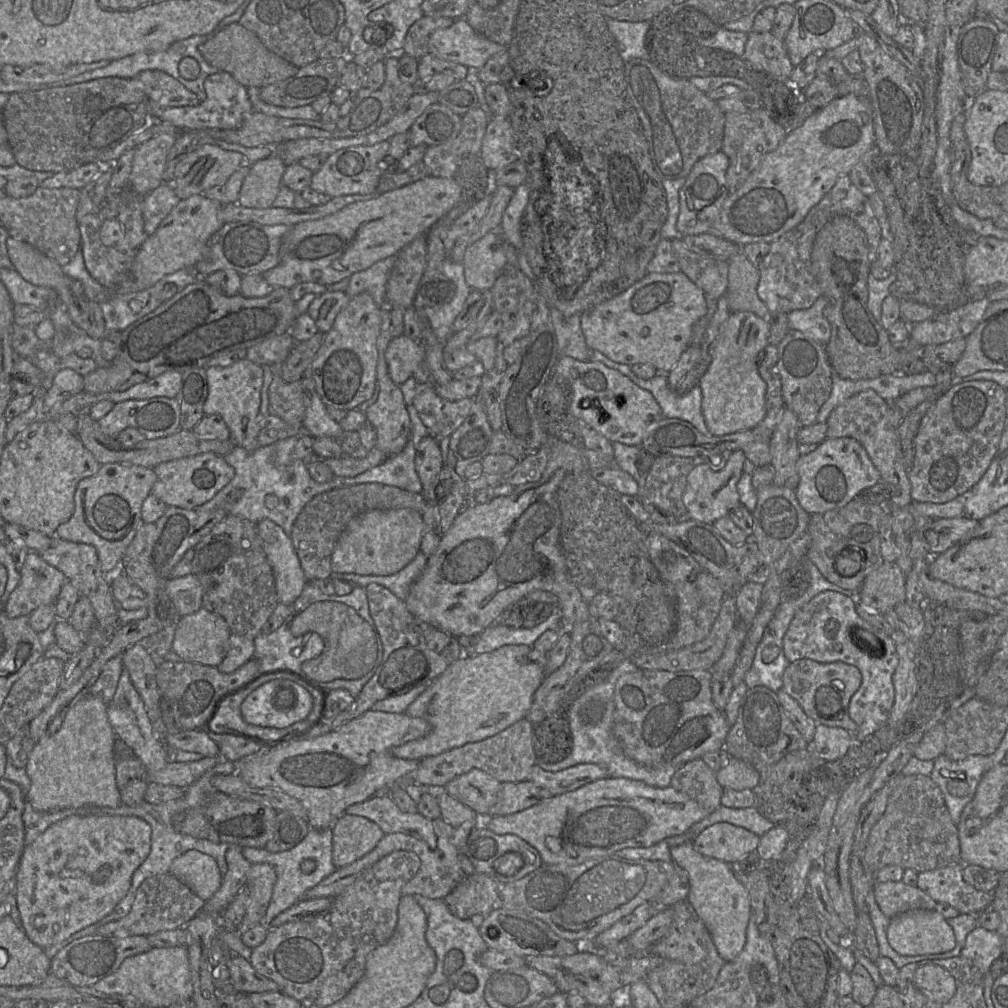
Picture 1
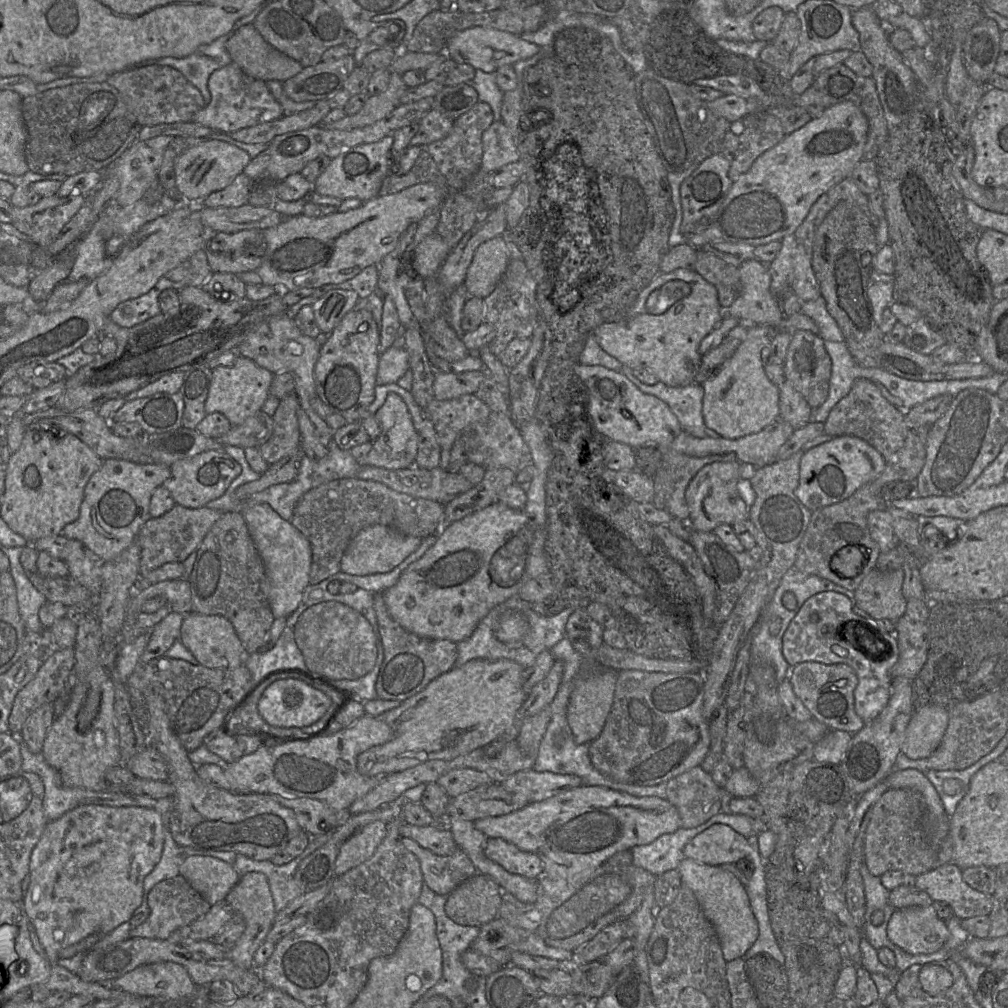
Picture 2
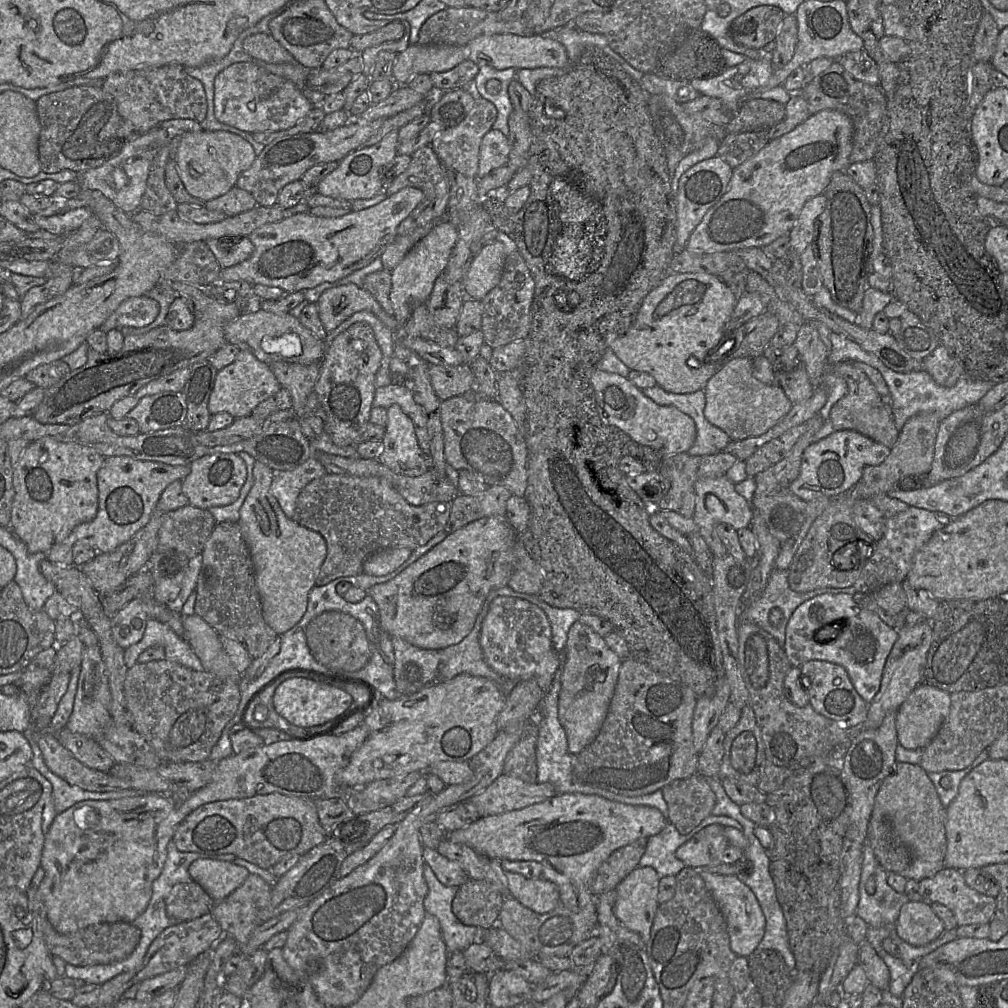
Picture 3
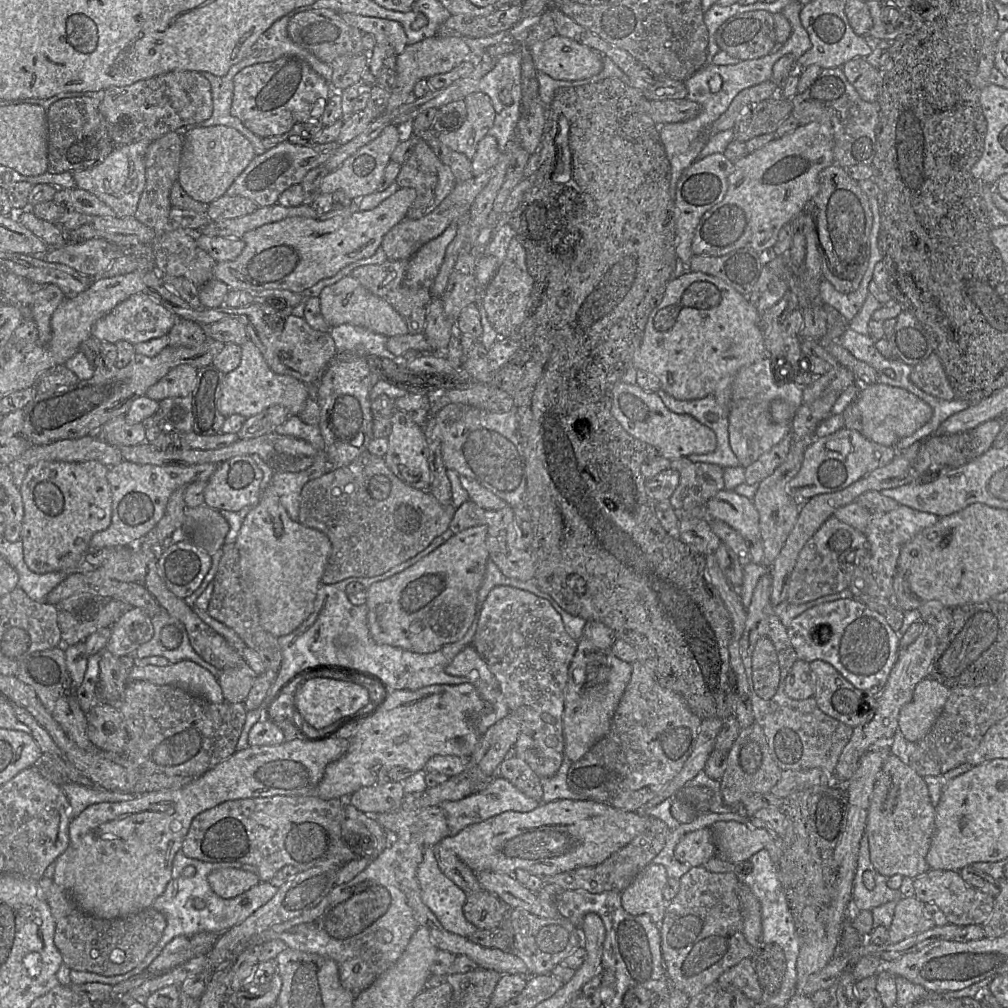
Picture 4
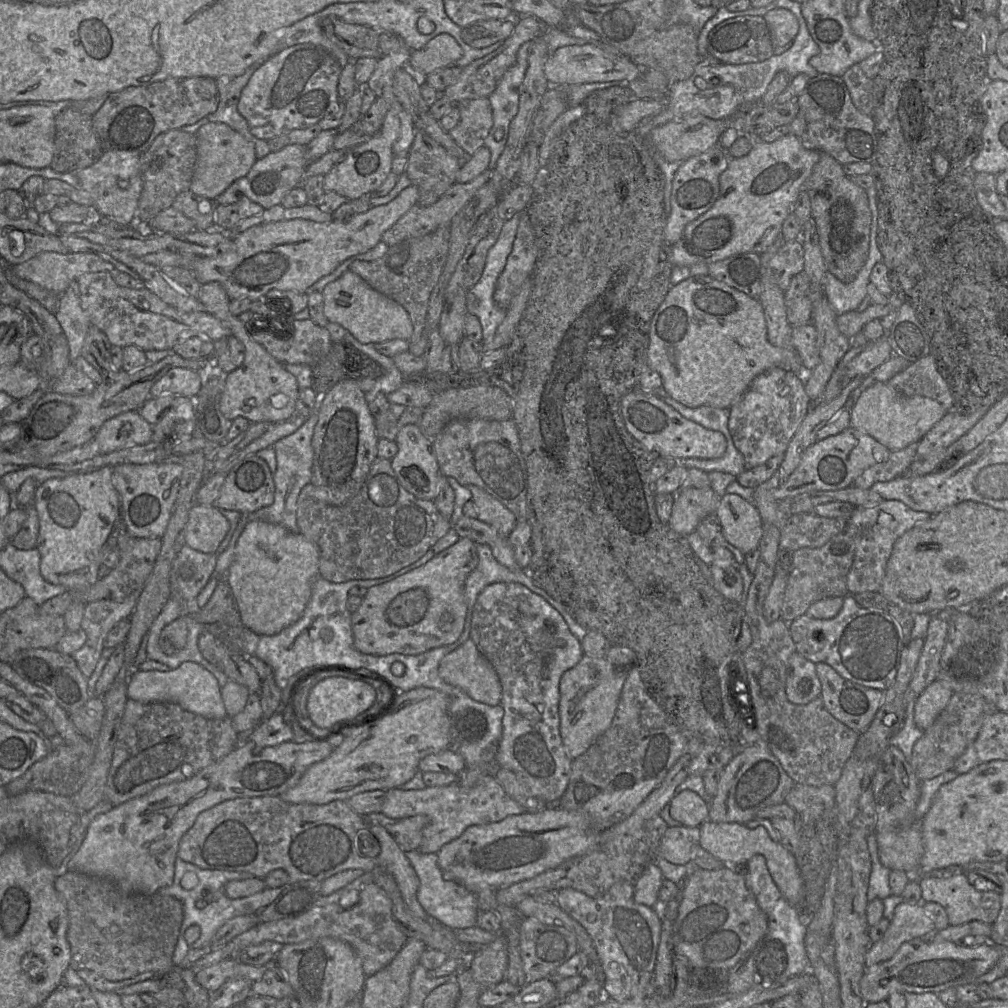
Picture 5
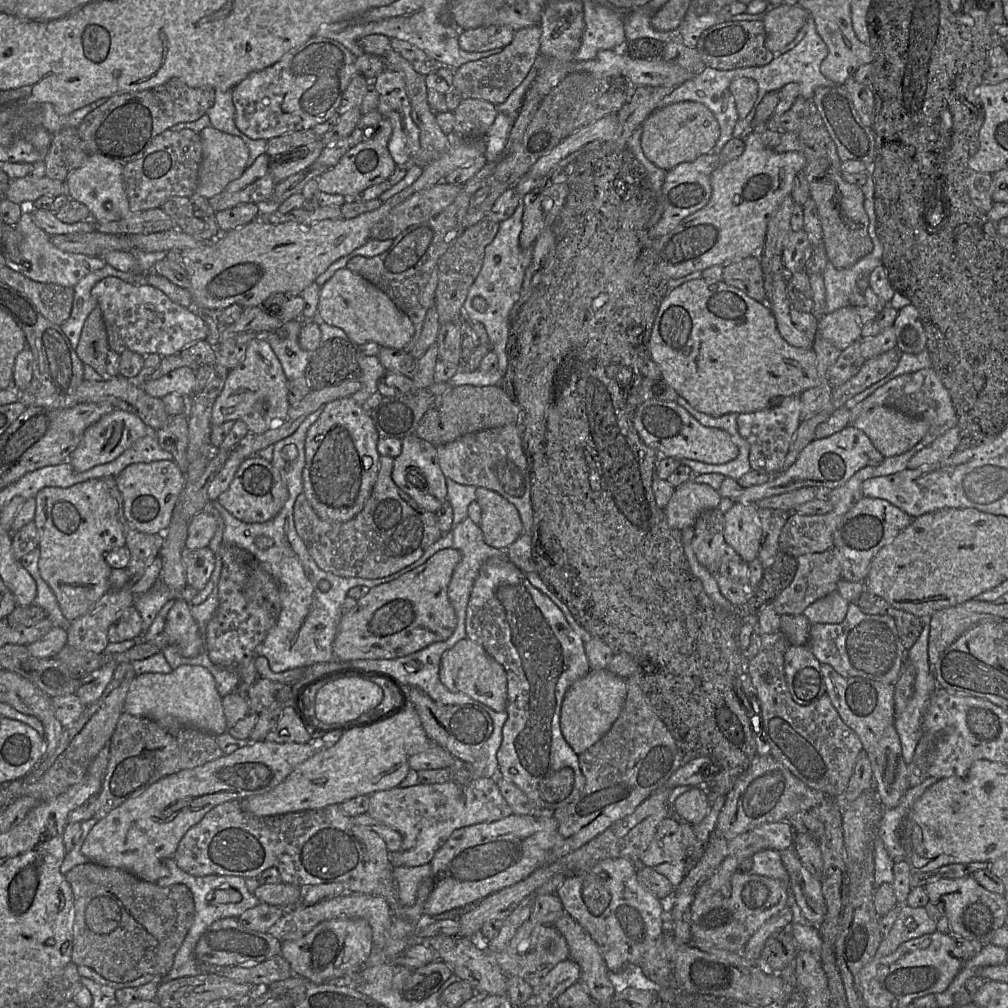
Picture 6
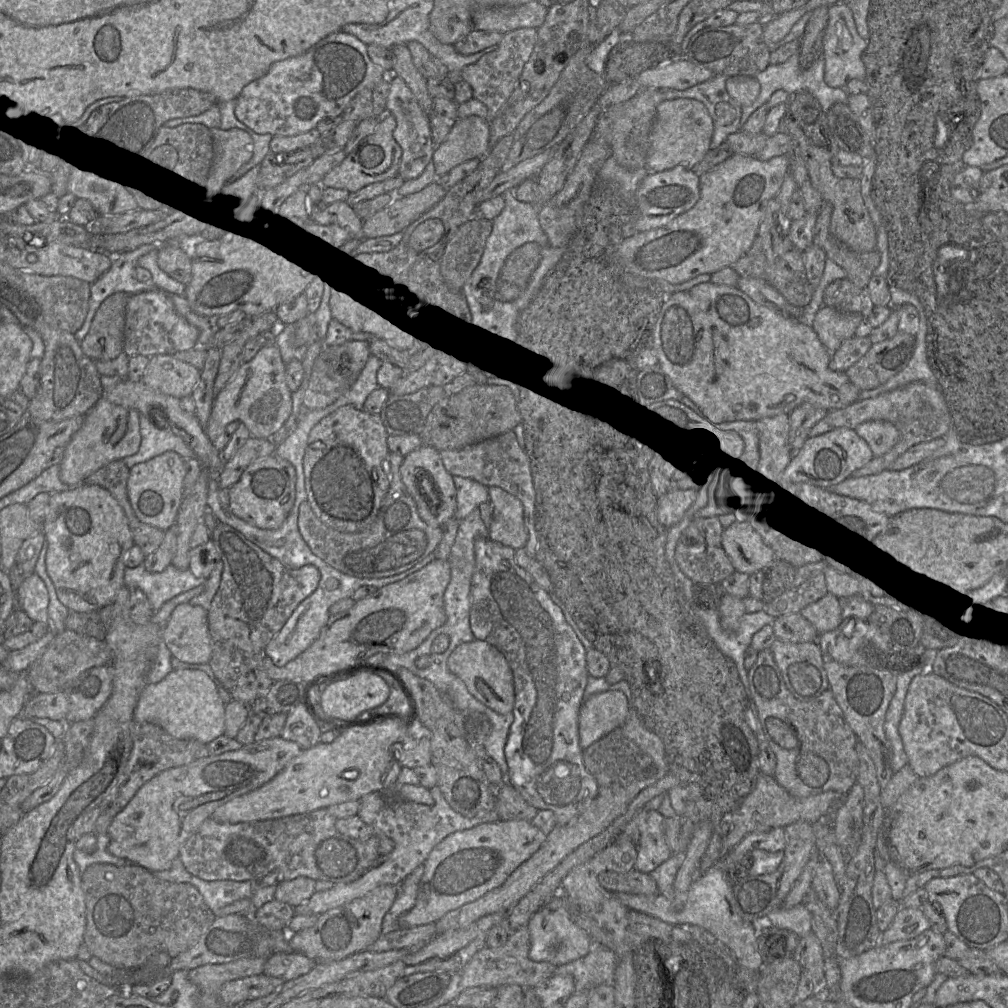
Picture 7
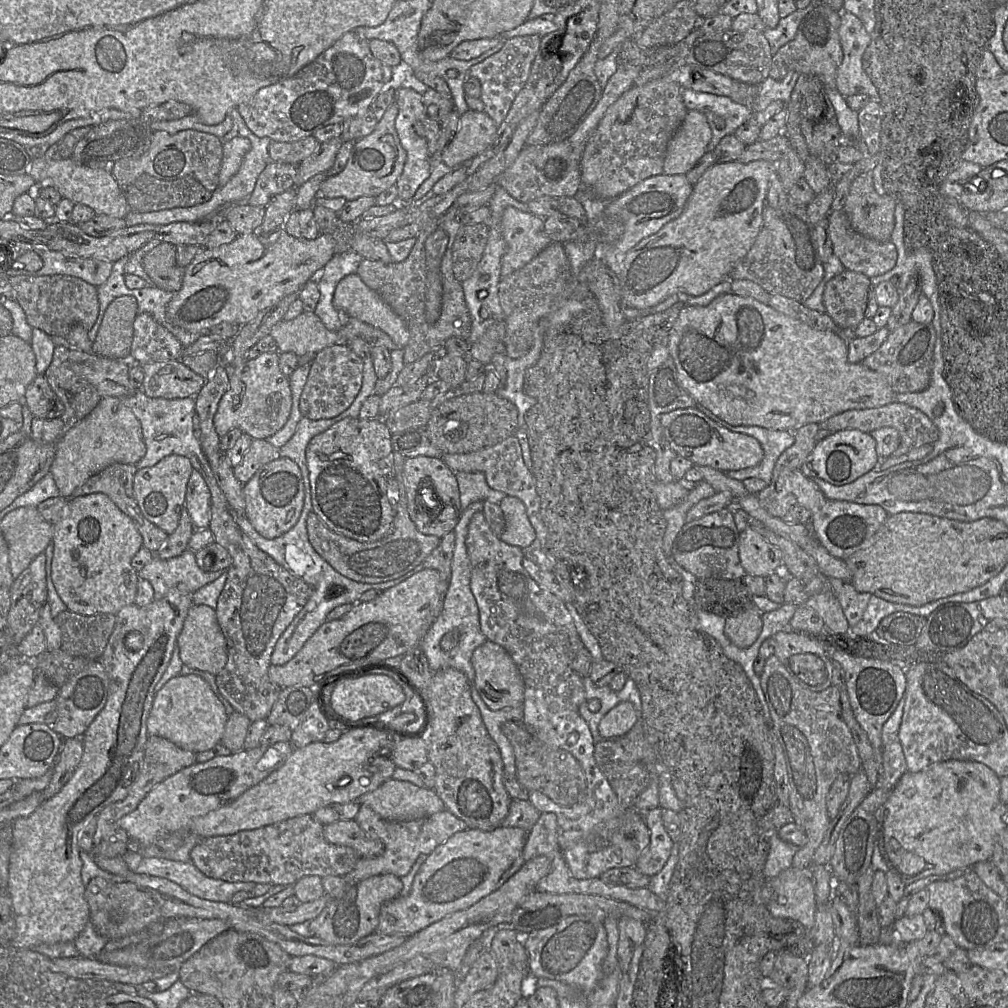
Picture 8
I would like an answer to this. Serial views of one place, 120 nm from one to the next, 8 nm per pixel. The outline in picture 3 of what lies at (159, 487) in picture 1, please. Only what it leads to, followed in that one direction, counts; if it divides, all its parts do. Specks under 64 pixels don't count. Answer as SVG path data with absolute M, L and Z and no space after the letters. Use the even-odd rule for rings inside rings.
M216 453L202 456L189 464L190 473L181 481L189 504L201 509L233 503L247 478L244 460L235 453Z

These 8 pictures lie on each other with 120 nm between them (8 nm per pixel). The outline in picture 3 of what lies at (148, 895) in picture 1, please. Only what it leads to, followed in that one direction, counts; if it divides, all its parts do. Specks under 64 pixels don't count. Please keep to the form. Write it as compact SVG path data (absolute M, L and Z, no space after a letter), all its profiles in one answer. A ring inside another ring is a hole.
M195 882L174 885L166 900L166 912L176 922L186 922L211 912L216 902Z

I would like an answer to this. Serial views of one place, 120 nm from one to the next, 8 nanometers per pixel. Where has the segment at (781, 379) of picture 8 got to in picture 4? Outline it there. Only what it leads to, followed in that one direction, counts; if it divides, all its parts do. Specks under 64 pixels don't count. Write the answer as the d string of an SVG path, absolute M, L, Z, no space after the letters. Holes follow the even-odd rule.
M686 271L670 280L660 305L651 313L633 365L657 377L661 389L675 399L714 395L722 378L736 376L742 367L768 356L760 319L748 298L720 278Z

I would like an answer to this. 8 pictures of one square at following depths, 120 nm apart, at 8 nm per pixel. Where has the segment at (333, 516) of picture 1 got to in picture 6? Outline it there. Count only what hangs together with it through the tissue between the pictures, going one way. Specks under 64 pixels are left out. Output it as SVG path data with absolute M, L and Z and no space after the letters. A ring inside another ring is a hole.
M380 456L372 492L363 509L351 520L331 522L321 519L305 493L294 503L296 531L320 569L341 577L378 579L412 565L443 535L437 514L421 508L392 478L394 458Z

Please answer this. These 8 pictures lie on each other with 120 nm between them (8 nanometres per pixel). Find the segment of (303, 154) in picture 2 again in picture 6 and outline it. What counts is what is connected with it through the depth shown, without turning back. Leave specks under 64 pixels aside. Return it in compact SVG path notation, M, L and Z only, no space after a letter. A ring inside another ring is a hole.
M260 155L243 174L230 182L221 193L209 199L215 212L244 203L255 203L270 208L274 188L278 182L269 171L270 156Z

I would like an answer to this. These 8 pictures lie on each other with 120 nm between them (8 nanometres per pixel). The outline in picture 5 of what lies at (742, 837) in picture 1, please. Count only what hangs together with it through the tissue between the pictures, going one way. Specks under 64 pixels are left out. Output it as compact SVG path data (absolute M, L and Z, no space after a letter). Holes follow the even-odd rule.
M668 826L657 856L673 864L685 865L691 862L691 850L696 844L700 844L700 827Z

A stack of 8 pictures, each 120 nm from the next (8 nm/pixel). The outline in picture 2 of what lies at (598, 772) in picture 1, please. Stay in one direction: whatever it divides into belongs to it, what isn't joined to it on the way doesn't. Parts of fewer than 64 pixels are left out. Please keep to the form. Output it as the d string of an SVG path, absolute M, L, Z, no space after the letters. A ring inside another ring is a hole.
M527 769L510 775L501 785L509 792L525 796L529 803L535 803L583 784L577 775Z

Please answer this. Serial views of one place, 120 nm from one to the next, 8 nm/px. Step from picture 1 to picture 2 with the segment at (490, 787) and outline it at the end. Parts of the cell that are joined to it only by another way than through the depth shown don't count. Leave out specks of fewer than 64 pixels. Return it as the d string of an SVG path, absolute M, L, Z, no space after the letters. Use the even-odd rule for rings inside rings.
M473 768L450 770L442 775L437 782L444 788L450 798L492 783L485 772Z

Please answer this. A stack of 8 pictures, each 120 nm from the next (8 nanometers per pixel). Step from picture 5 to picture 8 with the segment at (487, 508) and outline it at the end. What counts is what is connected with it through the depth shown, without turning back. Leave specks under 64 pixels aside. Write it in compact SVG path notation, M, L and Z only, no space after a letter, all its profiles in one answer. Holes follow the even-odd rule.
M505 496L499 503L503 514L505 526L500 539L521 549L528 548L536 537L524 503L517 497Z

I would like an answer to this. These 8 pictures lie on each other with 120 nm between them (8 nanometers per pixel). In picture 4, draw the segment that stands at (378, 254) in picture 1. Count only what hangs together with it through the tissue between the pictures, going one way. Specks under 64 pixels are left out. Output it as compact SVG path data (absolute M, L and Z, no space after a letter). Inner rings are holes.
M400 187L372 210L325 221L291 217L265 224L243 235L245 248L242 253L234 260L216 263L213 277L233 290L257 293L284 289L302 294L320 280L333 277L347 265L371 257L381 246L386 233L406 217L415 198L415 189Z

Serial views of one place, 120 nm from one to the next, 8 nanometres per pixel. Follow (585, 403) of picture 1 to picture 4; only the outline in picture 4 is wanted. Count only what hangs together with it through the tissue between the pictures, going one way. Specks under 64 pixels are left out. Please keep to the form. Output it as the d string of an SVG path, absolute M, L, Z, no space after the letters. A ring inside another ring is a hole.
M619 381L612 387L611 412L620 425L634 438L654 446L661 456L674 460L692 454L712 453L717 447L716 434L688 414L670 411L657 392L647 392L637 384Z

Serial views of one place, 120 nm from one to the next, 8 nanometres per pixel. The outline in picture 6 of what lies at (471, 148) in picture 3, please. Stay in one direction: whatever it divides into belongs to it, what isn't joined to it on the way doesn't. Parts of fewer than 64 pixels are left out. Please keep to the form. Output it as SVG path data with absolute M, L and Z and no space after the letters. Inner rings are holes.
M463 99L453 111L453 132L463 139L483 138L493 124L497 110L494 104L481 99Z

